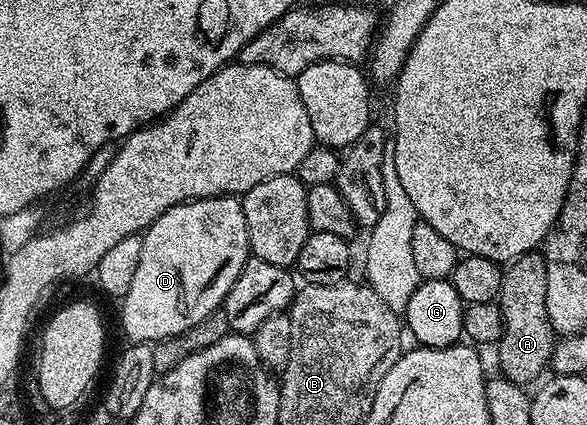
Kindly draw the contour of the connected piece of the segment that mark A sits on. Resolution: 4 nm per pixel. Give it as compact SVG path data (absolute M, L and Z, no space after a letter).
M534 251L516 257L504 266L501 289L495 298L501 306L501 340L496 342L497 361L501 364L500 376L516 385L529 384L544 369L550 368L553 359L555 334L547 315L547 263L544 252Z

